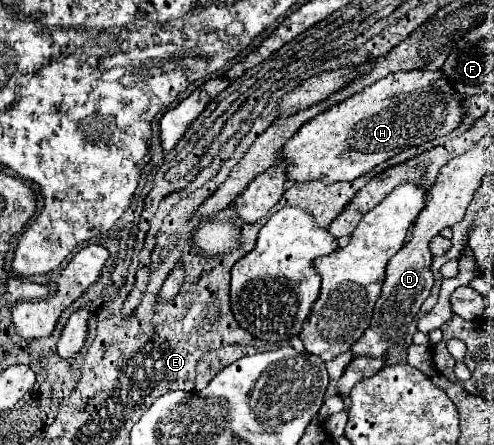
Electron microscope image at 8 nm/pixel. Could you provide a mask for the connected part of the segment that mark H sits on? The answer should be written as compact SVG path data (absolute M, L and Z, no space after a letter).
M408 70L408 72L394 72L372 86L366 86L362 92L356 92L348 100L340 102L338 106L332 106L330 110L320 112L310 122L302 124L298 134L290 138L280 150L280 158L288 164L286 166L286 180L288 182L324 182L324 184L336 184L336 182L352 182L358 176L366 174L380 162L388 160L390 156L400 154L402 150L410 146L424 144L428 140L434 140L438 136L444 136L446 132L454 130L462 120L462 98L454 94L452 86L442 78L442 72L424 72L424 70Z

